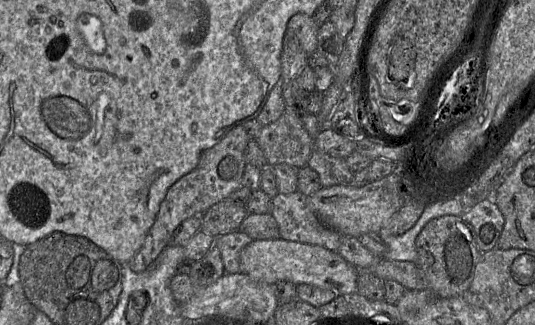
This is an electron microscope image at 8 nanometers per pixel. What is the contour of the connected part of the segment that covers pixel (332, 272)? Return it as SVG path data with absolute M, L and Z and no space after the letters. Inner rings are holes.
M277 239L252 240L242 248L239 256L240 273L257 282L274 284L289 281L295 285L305 283L332 290L336 296L357 291L358 269L337 251L319 245Z

